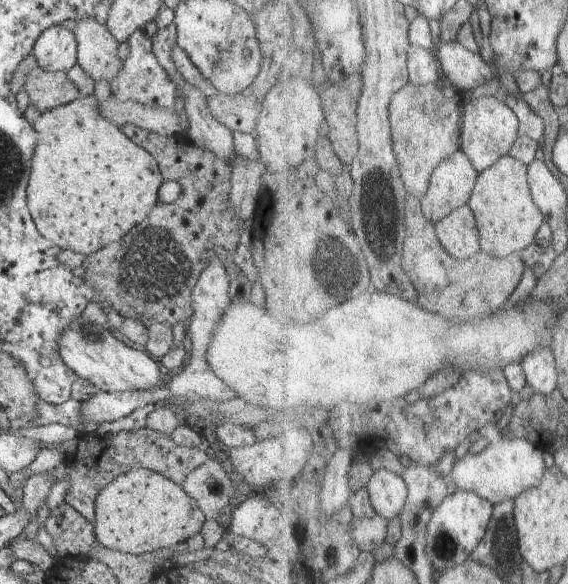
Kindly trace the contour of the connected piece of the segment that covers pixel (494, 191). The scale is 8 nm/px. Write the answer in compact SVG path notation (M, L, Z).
M512 155L504 156L496 165L481 172L470 205L476 210L479 219L483 251L499 258L530 247L547 222L545 210L538 205L532 191L529 165Z

